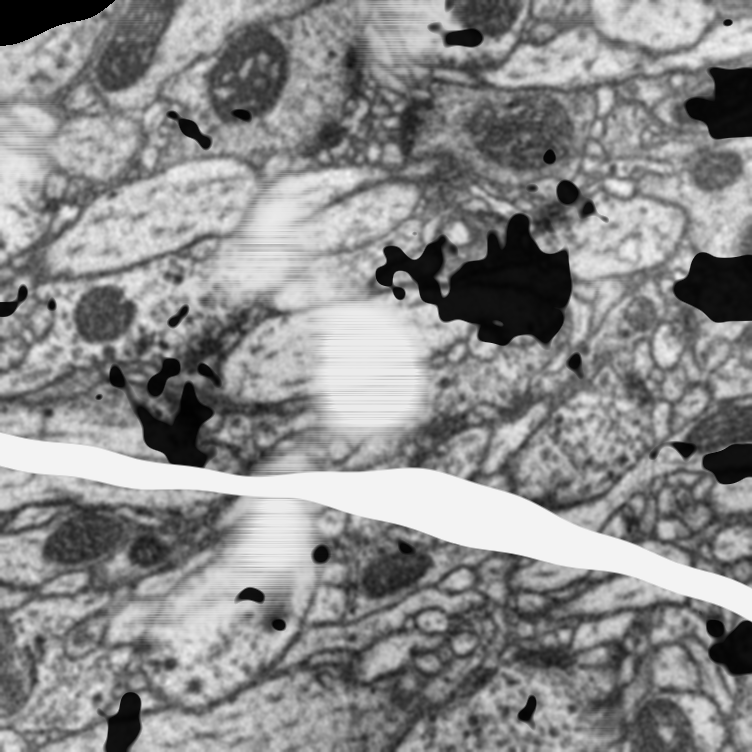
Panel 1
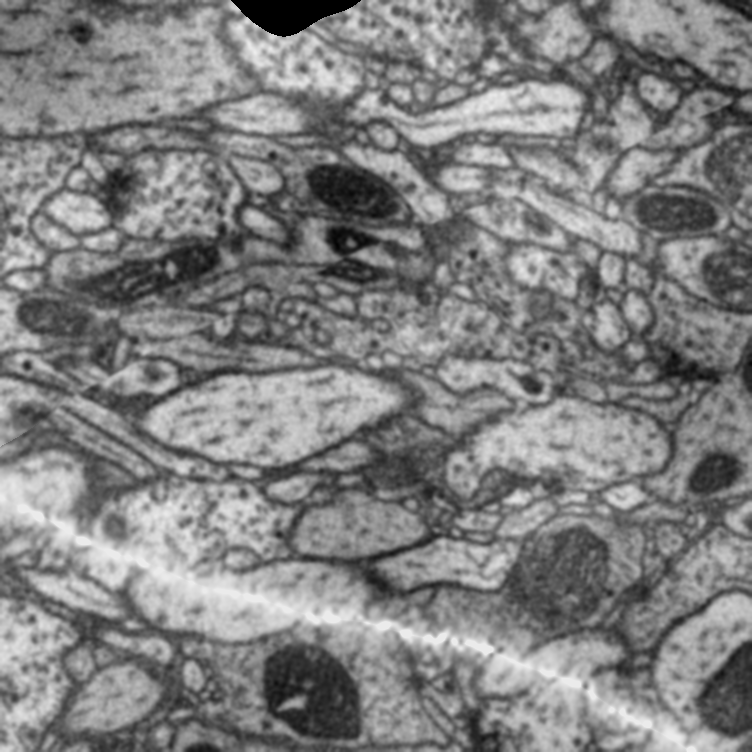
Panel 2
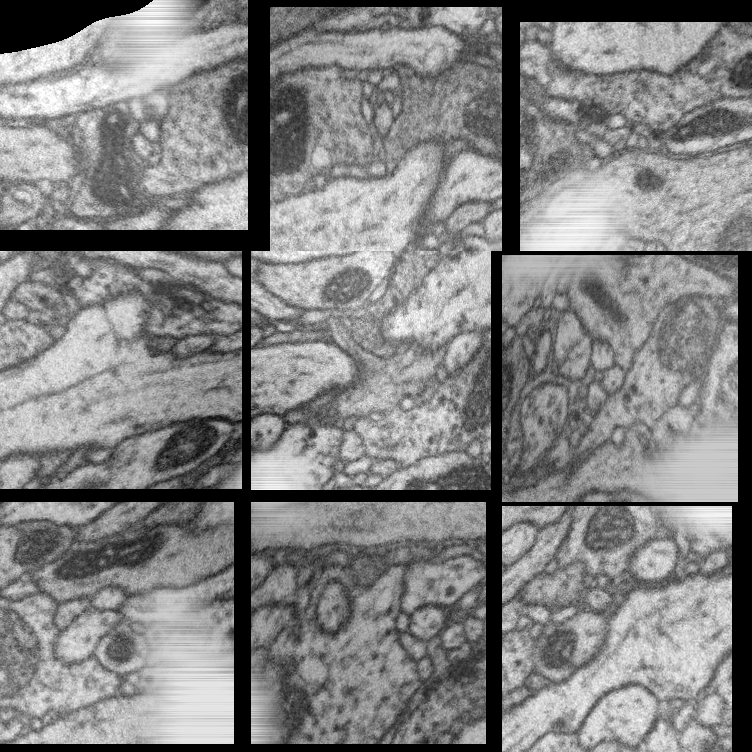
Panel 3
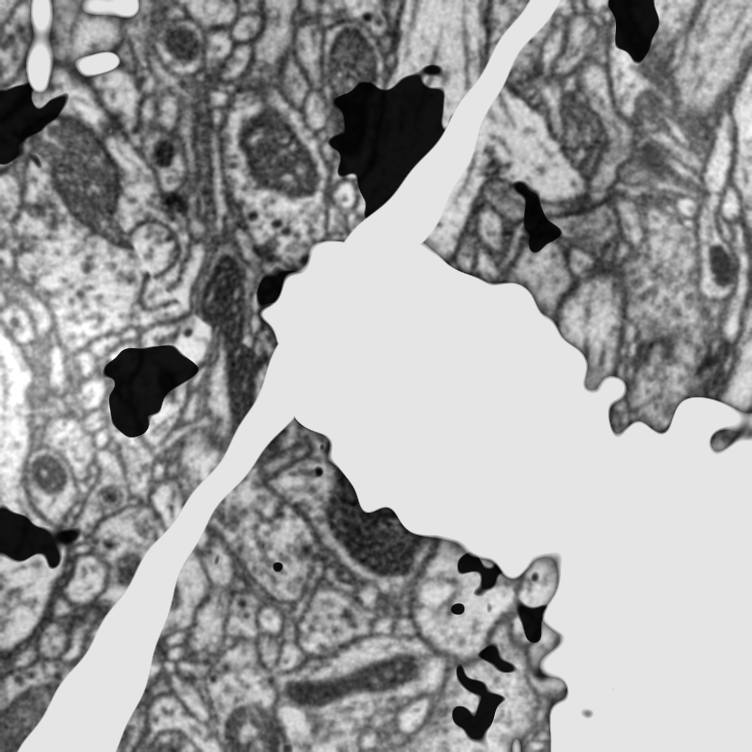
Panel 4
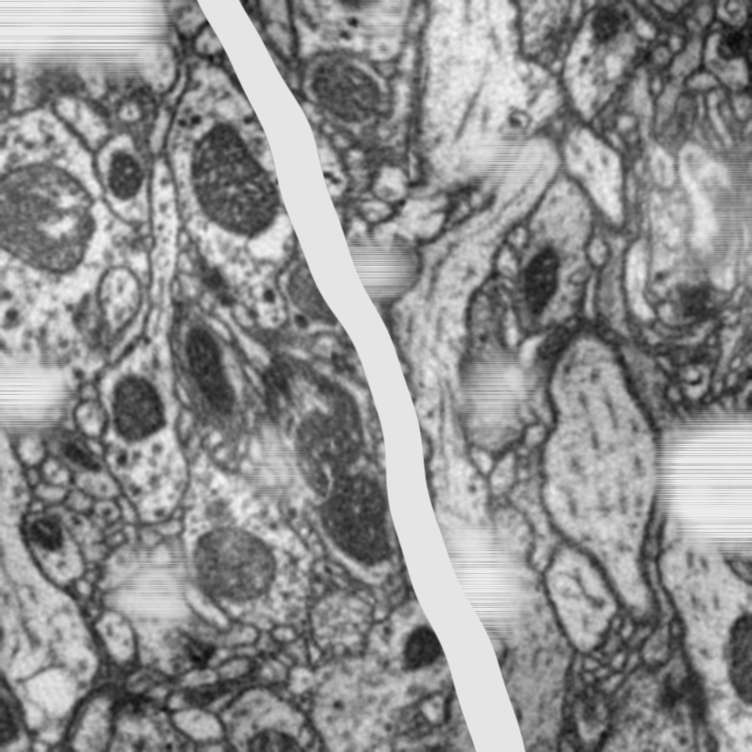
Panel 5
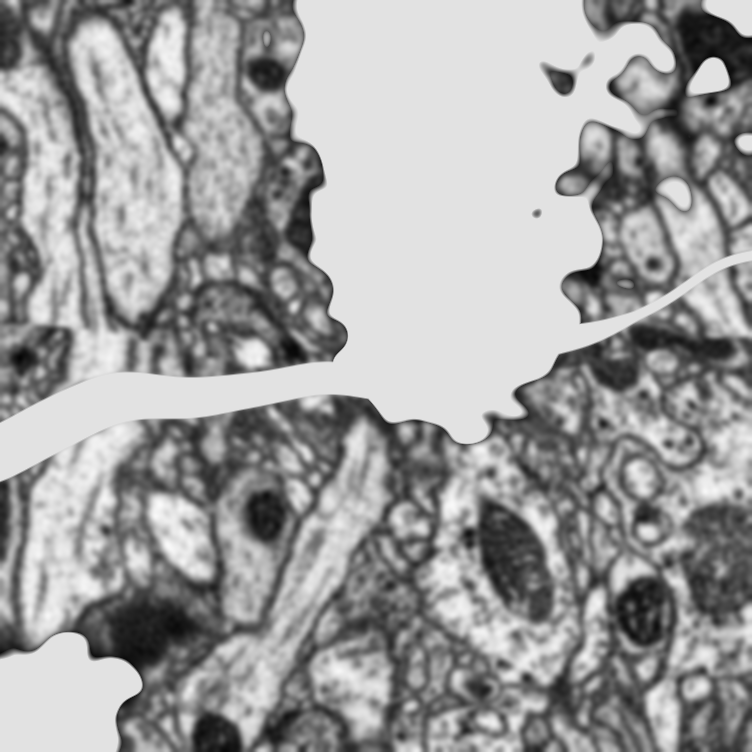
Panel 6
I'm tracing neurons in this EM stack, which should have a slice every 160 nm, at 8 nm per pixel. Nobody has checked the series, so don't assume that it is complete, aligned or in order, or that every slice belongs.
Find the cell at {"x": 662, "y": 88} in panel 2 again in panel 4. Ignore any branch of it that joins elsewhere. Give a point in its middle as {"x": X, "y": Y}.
{"x": 86, "y": 582}

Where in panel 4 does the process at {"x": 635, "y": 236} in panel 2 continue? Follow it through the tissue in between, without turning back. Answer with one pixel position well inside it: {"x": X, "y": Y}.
{"x": 139, "y": 463}

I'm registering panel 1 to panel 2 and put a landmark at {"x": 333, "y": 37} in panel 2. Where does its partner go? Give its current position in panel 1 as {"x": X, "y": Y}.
{"x": 422, "y": 719}

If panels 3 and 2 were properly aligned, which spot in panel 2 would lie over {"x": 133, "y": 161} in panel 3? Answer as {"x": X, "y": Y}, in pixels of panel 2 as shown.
{"x": 179, "y": 669}

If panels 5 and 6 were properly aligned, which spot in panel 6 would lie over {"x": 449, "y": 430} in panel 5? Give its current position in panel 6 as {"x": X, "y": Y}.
{"x": 270, "y": 292}

